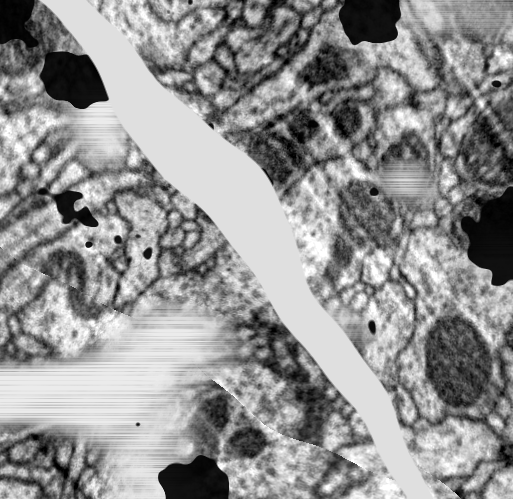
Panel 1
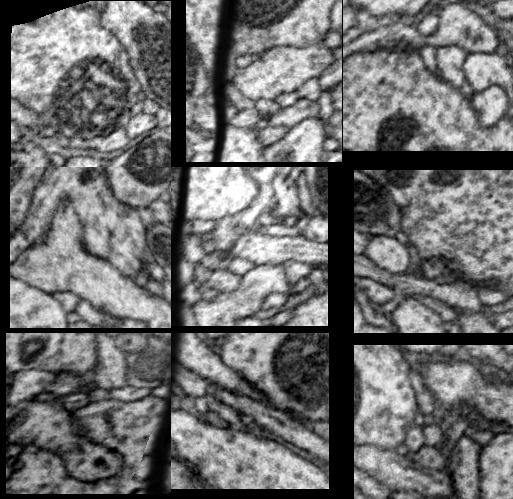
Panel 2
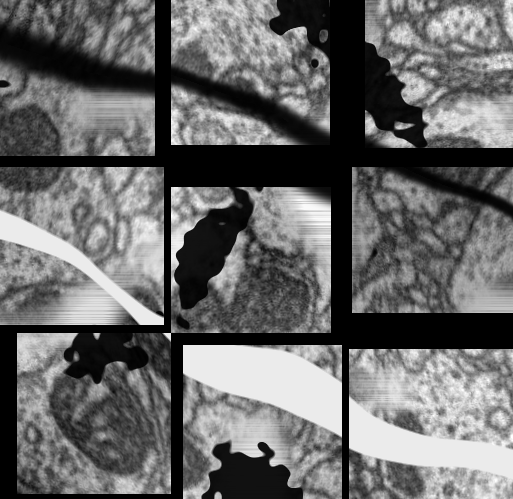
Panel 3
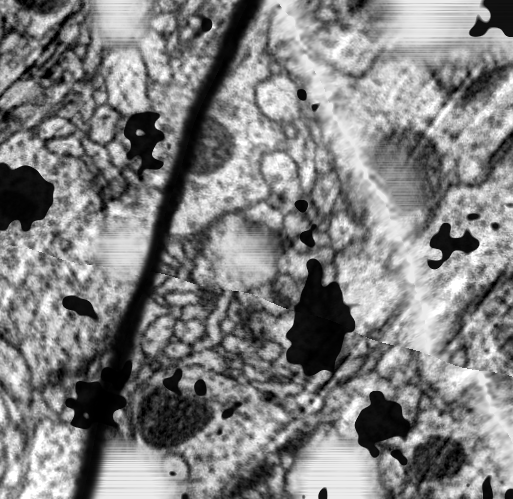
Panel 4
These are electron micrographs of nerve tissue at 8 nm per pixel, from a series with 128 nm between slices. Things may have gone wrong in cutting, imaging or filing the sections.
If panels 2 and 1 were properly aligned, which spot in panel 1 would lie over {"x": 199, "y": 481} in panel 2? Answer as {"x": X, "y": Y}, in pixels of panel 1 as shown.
{"x": 16, "y": 99}

